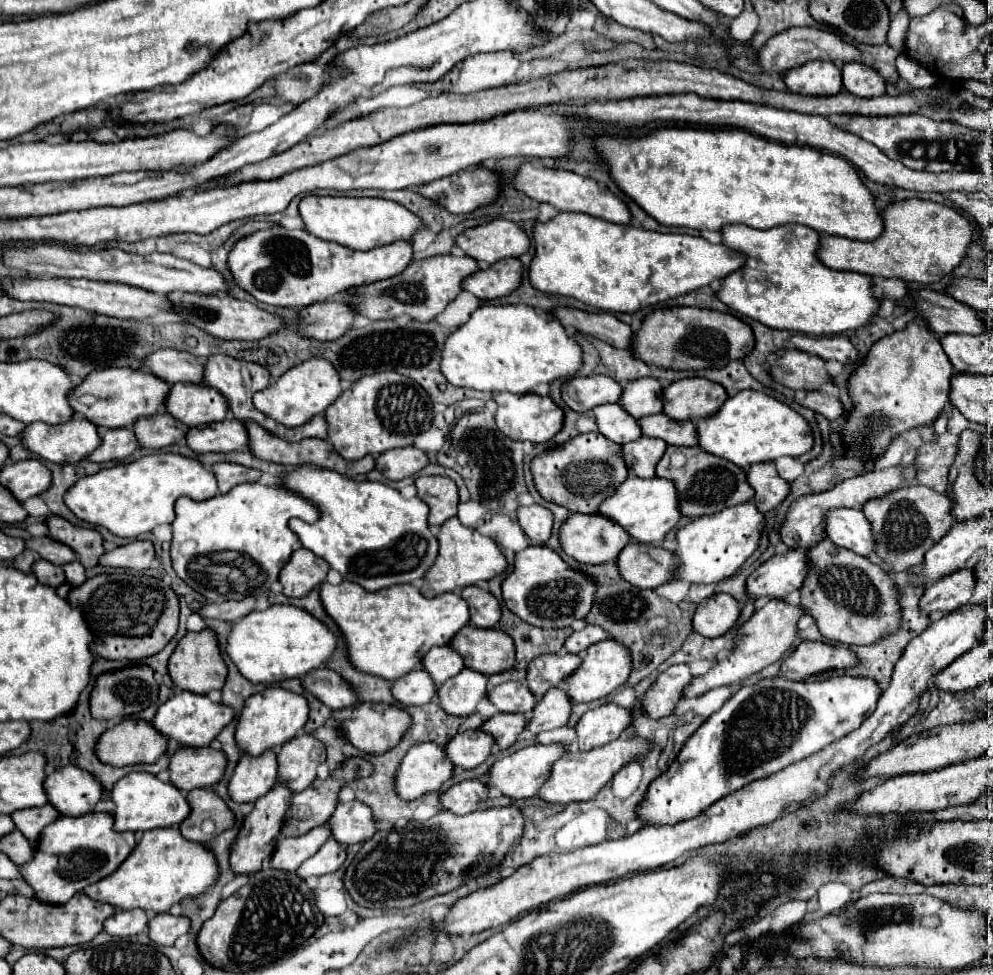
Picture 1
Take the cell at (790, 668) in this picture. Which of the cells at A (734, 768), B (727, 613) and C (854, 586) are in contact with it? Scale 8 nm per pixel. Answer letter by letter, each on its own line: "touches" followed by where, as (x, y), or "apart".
A: touches (789, 679)
B: apart
C: touches (840, 644)

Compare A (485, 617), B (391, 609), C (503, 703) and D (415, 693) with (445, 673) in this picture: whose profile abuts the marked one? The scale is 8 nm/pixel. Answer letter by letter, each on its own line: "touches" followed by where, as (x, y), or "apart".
A: apart
B: touches (429, 650)
C: apart
D: touches (429, 676)

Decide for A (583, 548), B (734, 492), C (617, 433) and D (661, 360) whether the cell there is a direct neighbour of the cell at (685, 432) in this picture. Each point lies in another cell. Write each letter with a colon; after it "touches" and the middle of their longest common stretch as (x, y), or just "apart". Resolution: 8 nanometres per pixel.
A: apart
B: touches (683, 445)
C: touches (639, 427)
D: apart

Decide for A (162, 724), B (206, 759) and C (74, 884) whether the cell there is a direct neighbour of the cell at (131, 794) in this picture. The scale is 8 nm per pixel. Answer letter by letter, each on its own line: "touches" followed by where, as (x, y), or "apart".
A: apart
B: touches (175, 787)
C: touches (120, 831)

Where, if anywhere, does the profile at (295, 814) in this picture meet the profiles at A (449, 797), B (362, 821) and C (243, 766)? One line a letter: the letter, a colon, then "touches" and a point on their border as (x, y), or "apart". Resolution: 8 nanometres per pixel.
A: apart
B: touches (331, 813)
C: apart

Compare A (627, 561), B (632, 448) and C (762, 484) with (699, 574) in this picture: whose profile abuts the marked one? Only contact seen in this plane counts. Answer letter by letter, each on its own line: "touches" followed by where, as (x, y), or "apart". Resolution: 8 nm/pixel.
A: touches (674, 565)
B: apart
C: touches (757, 508)

